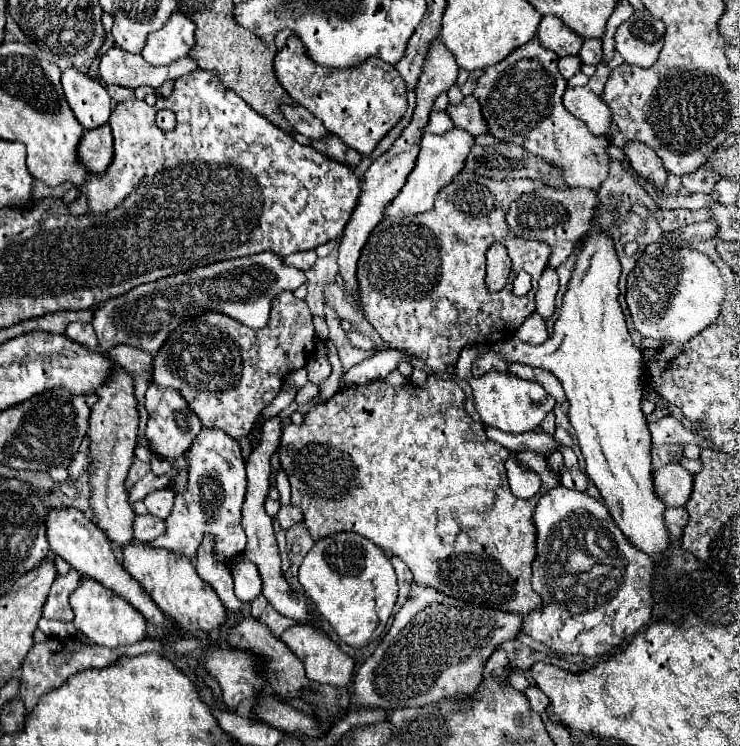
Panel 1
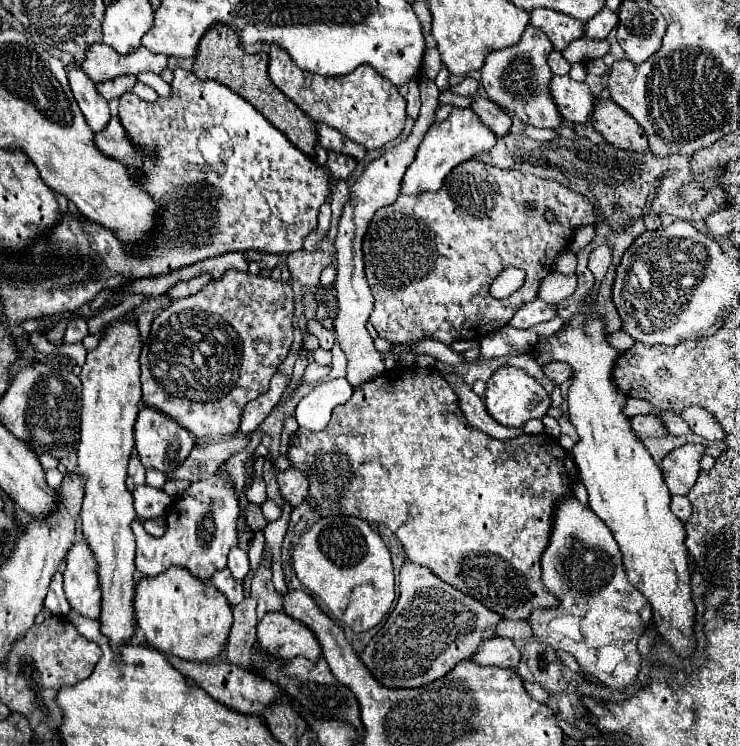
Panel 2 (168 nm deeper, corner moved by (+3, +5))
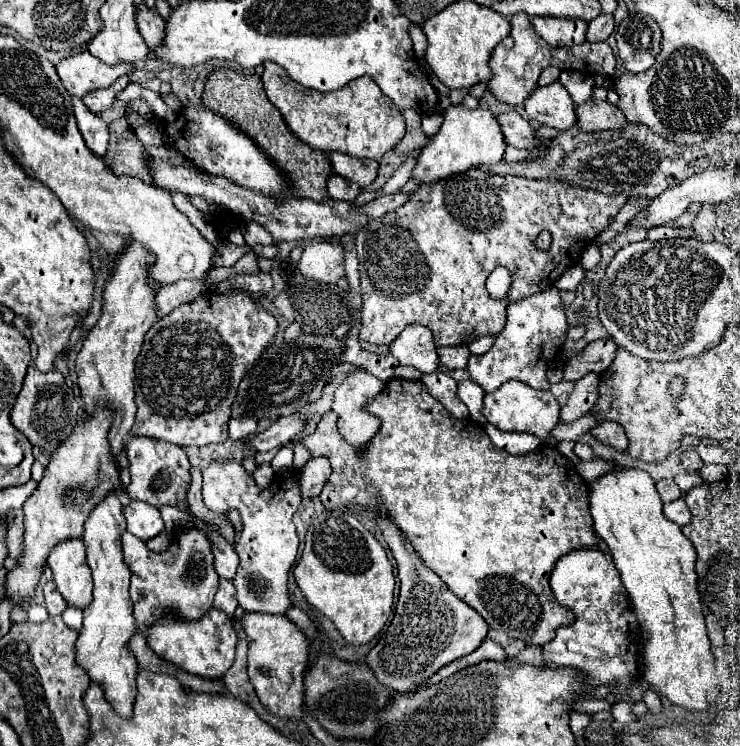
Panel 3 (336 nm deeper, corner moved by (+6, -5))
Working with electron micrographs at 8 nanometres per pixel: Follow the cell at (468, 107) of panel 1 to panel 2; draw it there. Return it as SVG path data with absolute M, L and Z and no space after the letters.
M475 98L471 104L471 110L475 110L479 114L479 118L497 134L497 136L505 136L511 130L511 116L507 112L503 112L499 106L495 106L491 100L485 98Z

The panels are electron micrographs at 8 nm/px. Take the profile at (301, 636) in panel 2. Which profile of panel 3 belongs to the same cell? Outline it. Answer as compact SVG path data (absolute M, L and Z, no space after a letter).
M246 612L242 626L248 636L248 676L258 694L260 704L280 718L302 718L304 704L304 672L308 668L308 638L282 614Z

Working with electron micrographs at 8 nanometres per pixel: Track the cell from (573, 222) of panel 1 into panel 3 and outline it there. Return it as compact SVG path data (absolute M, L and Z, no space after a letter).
M656 226L648 230L648 240L662 240L662 238L678 238L678 236L696 236L690 228L684 230L676 230L676 228L668 228L668 226Z

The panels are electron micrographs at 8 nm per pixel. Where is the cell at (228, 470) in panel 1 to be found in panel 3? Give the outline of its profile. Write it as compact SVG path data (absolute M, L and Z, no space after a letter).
M178 528L174 532L172 546L166 552L152 552L140 538L124 532L122 550L124 560L132 570L130 596L134 600L134 616L140 628L150 626L166 610L188 620L198 620L212 606L220 576L214 570L212 542L206 532L198 528Z

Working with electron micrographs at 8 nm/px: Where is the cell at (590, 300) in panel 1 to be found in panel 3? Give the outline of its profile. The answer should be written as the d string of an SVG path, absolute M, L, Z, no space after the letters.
M614 462L614 468L600 478L588 482L590 486L590 514L594 520L594 532L608 544L614 564L620 572L622 584L630 596L632 608L640 622L640 674L646 678L660 694L664 694L672 704L684 706L688 710L708 710L720 690L714 674L714 656L710 652L710 640L706 636L704 614L700 606L700 594L696 590L696 552L694 546L682 534L682 528L664 518L664 502L658 496L656 482L642 468L626 468Z

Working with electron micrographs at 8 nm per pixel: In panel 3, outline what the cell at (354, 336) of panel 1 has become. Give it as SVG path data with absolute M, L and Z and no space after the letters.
M408 324L388 346L388 352L400 365L414 366L420 372L434 372L438 368L438 354L432 332L422 324Z

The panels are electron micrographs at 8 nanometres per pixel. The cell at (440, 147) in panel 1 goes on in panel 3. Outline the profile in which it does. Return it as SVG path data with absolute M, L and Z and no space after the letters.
M450 106L444 114L444 122L438 134L434 134L432 140L422 148L418 164L412 170L412 178L418 184L434 184L442 178L460 174L478 164L496 164L498 160L502 160L504 148L506 142L500 132L500 124L496 122L492 112L484 108L466 110L462 106Z

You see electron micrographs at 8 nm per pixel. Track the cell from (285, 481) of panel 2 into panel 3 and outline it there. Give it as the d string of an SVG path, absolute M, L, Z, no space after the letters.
M312 458L296 472L298 488L302 492L302 498L314 498L320 494L320 486L324 486L324 480L330 476L330 464L324 458Z

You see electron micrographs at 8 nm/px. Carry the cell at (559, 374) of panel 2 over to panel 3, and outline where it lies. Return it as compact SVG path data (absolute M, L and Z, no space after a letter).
M604 338L604 340L596 340L596 342L588 344L582 354L578 354L566 362L562 380L576 382L582 376L586 376L588 372L602 374L616 358L616 350L618 350L618 346L612 338Z

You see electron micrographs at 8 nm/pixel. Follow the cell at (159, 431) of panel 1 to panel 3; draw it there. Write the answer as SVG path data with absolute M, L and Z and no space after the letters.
M132 436L126 446L126 454L130 460L130 474L132 482L126 488L130 500L142 500L156 508L186 500L188 484L190 484L190 462L186 452L170 442L148 438L148 436Z

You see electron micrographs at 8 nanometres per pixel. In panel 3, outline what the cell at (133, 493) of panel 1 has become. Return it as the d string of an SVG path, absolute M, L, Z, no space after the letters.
M298 414L280 416L268 430L252 436L252 448L256 452L268 452L272 448L280 448L282 444L294 440L302 432L304 424L306 424L304 416Z

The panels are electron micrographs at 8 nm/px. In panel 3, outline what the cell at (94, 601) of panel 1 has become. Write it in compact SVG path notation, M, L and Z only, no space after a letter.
M80 538L58 544L48 556L48 566L68 606L86 610L92 604L92 574L84 560L84 544L80 544Z

